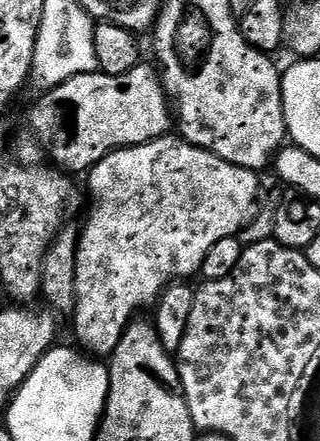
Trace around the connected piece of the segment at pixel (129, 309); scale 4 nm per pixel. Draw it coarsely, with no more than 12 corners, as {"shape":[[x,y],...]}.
{"shape":[[177,135],[88,170],[77,337],[252,223],[261,181]]}

